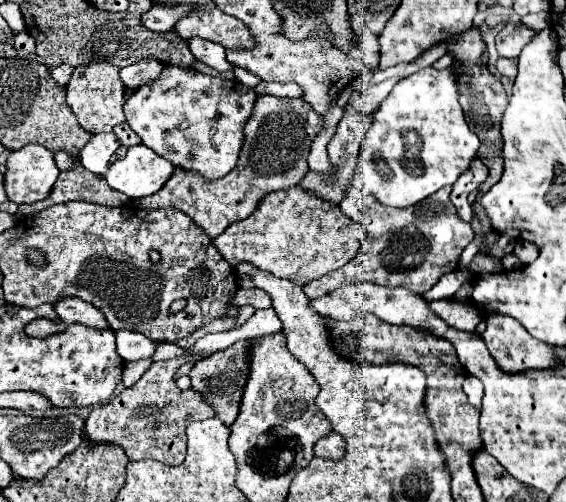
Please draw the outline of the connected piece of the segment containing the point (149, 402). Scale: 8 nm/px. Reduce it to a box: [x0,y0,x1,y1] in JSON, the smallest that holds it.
[85,354,217,466]

